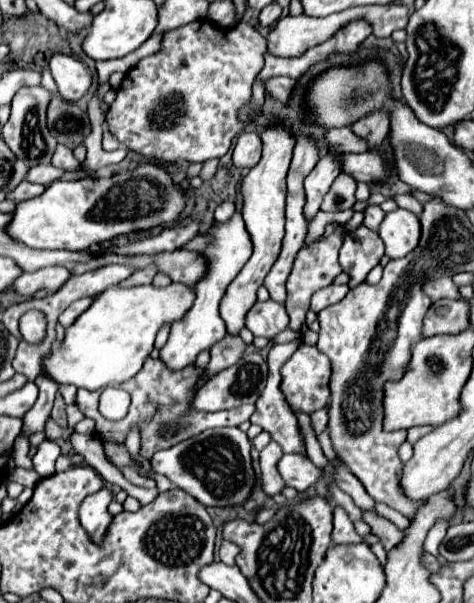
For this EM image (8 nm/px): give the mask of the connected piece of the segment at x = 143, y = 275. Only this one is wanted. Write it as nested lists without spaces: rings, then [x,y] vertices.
[[[150,264],[143,270],[135,272],[129,279],[121,282],[122,287],[132,287],[135,285],[145,285],[152,282],[152,279],[157,273],[157,268],[154,264]]]

